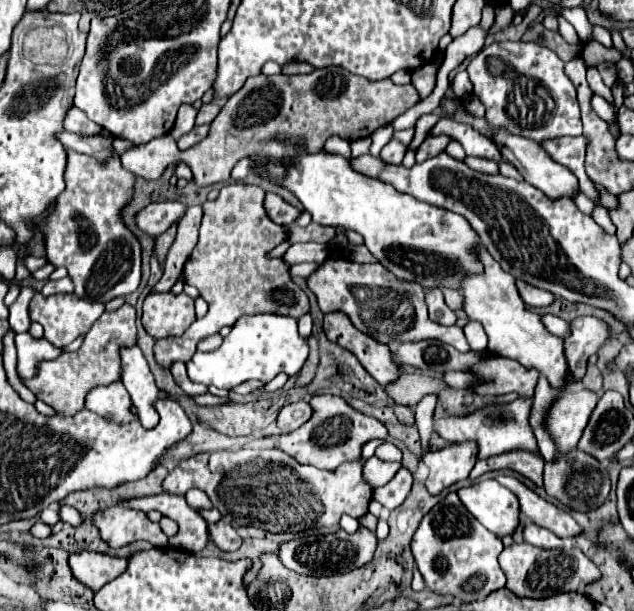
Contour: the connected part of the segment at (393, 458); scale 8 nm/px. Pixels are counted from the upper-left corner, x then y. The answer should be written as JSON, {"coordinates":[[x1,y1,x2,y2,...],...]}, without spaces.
{"coordinates":[[389,442,379,446,375,456,383,462,401,462,402,460,402,452,395,445,389,444]]}

